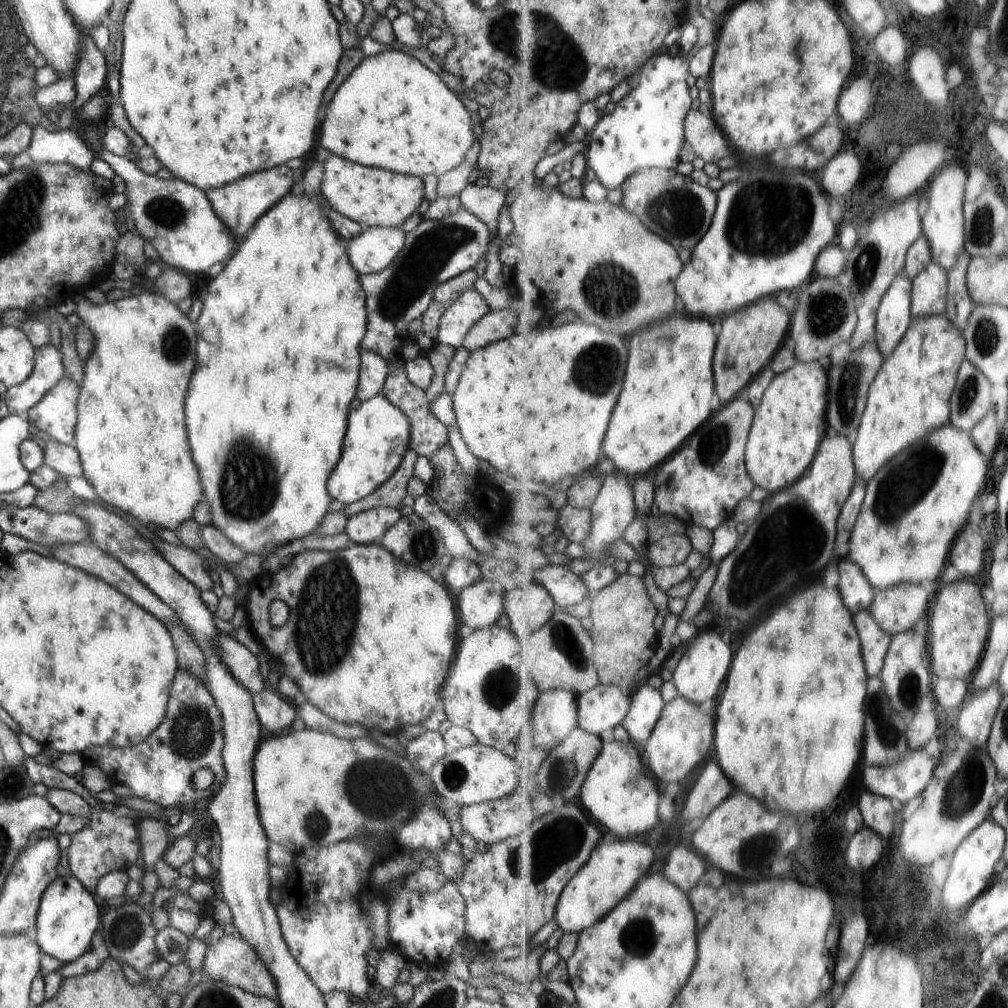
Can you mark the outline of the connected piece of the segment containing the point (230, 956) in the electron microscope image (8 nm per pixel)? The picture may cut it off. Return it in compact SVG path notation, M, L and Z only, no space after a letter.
M225 935L214 944L208 944L202 974L205 978L212 979L214 982L228 982L232 986L242 987L242 990L257 997L269 998L273 1001L278 998L274 978L270 976L270 972L262 964L258 952L241 936Z

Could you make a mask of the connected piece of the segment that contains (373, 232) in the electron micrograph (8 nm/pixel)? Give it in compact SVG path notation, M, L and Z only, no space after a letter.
M366 227L362 234L354 236L350 242L345 243L345 248L352 268L357 271L357 274L370 276L386 270L404 248L404 243L405 232L401 228Z

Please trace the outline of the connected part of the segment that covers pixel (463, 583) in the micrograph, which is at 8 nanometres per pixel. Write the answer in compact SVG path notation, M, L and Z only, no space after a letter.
M453 558L444 568L442 582L452 593L458 594L460 590L472 586L474 582L483 580L481 568L468 558Z

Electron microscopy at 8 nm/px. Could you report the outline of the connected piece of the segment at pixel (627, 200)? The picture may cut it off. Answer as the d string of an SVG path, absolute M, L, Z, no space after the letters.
M644 168L626 180L623 186L624 208L640 218L662 238L675 247L693 251L714 224L719 205L719 194L712 188L691 181L691 176L677 170Z

